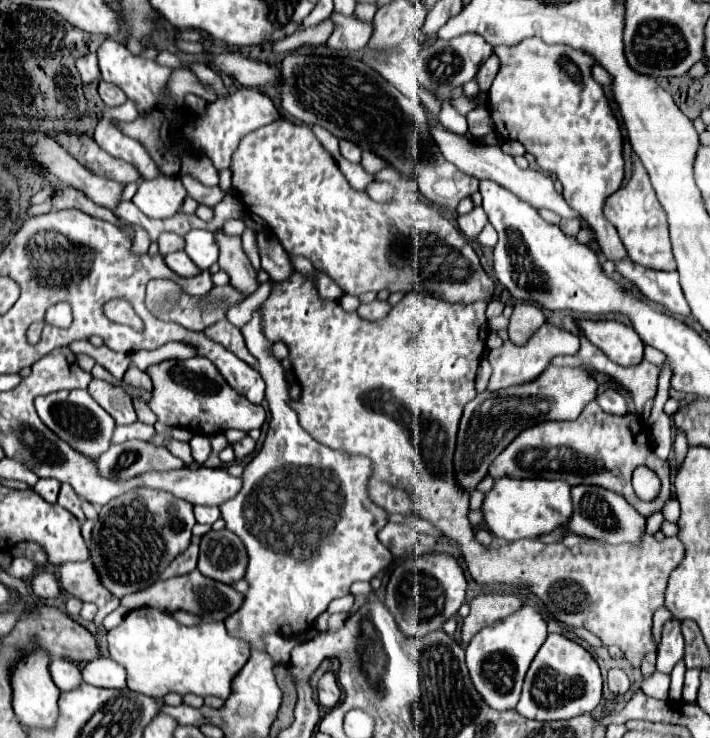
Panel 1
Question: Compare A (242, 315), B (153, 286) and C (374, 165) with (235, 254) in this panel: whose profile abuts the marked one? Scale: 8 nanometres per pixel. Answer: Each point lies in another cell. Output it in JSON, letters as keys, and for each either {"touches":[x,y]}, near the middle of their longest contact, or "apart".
{"A":{"touches":[254,291]},"B":{"touches":[238,289]},"C":"apart"}

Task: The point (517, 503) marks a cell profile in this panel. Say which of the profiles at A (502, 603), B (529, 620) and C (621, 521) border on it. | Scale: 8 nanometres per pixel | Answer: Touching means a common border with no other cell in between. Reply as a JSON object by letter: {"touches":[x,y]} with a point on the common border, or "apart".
{"A":"apart","B":"apart","C":{"touches":[572,507]}}

